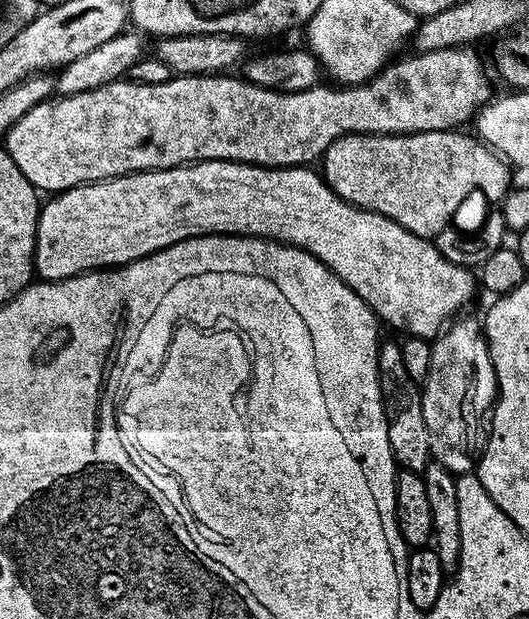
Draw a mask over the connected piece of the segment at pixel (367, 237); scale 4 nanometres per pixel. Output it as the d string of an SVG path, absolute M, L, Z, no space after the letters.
M203 160L193 164L184 164L180 168L157 168L155 172L131 172L129 176L112 176L109 180L100 180L89 184L80 184L77 188L70 188L49 197L50 200L41 205L38 213L38 237L34 247L34 270L39 281L67 280L73 276L80 276L84 272L116 268L130 264L153 252L164 250L176 242L190 240L194 236L256 236L263 240L277 240L279 244L288 244L291 248L299 248L312 254L328 270L332 270L339 278L355 292L355 294L374 312L383 325L391 324L396 331L406 336L419 336L422 340L430 340L438 335L463 311L462 307L474 296L476 276L471 269L456 266L440 254L433 239L417 236L404 226L392 222L392 218L384 218L378 212L369 212L367 208L357 208L347 200L340 199L321 175L313 167L295 166L293 168L263 168L252 164L240 164L233 160Z

